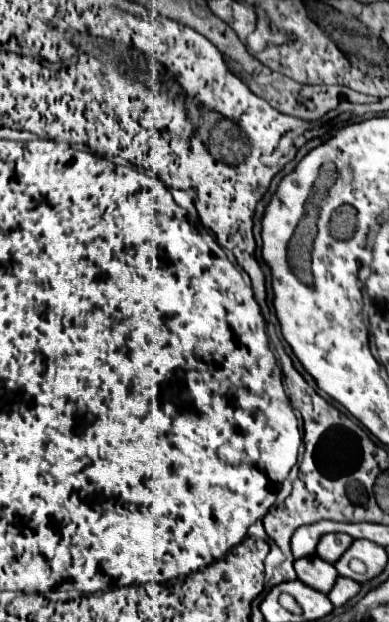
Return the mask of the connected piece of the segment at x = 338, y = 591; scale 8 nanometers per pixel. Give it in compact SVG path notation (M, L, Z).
M338 578L334 588L328 592L328 598L334 606L344 606L352 596L356 596L360 592L360 584L352 578Z

